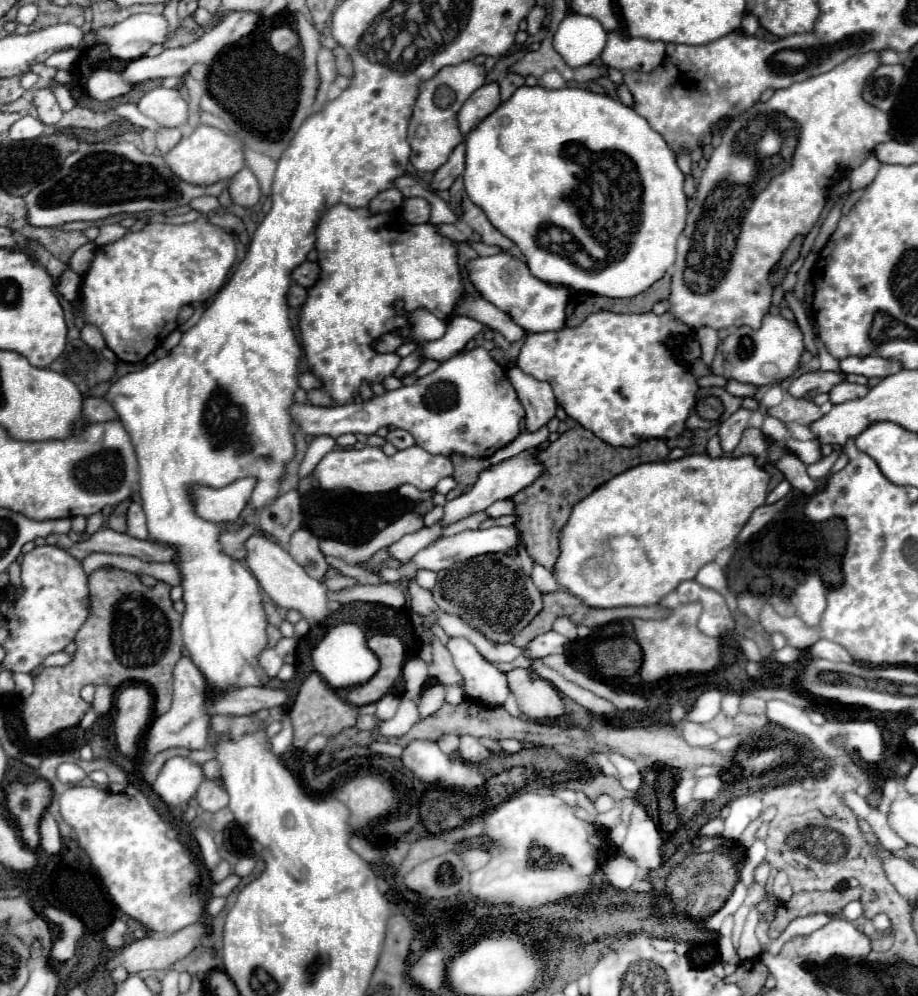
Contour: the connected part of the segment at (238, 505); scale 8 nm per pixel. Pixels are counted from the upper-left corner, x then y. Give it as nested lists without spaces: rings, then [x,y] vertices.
[[[245,477],[223,489],[193,487],[191,497],[195,501],[195,511],[199,517],[213,523],[233,523],[247,505],[253,487],[255,479]]]

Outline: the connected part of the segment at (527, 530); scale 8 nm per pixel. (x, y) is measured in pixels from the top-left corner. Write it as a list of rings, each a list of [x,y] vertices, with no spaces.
[[[573,427],[565,433],[559,435],[557,441],[549,443],[545,449],[537,453],[537,461],[543,465],[543,473],[539,479],[535,479],[531,485],[527,485],[523,491],[515,493],[511,497],[515,511],[513,515],[517,517],[515,527],[521,533],[521,539],[525,543],[527,553],[531,555],[533,561],[541,563],[549,571],[555,565],[555,559],[559,555],[559,531],[569,519],[569,513],[575,503],[585,499],[591,491],[595,491],[599,485],[609,481],[611,477],[643,465],[643,463],[655,463],[655,461],[665,461],[669,455],[669,447],[665,441],[659,439],[649,439],[639,443],[637,447],[623,449],[623,447],[611,447],[597,439],[591,431],[583,427]]]

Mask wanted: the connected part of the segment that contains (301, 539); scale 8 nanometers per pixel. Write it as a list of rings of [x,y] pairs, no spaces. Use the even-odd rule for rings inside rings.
[[[301,527],[299,531],[295,531],[295,535],[291,537],[289,545],[287,545],[287,551],[291,553],[291,557],[305,567],[305,571],[323,581],[323,575],[327,571],[327,561],[319,549],[319,539],[305,527]]]

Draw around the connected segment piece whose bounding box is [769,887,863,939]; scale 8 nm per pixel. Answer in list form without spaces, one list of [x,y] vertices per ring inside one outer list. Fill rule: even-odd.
[[[847,887],[843,891],[803,891],[793,895],[787,903],[781,903],[771,923],[771,939],[779,937],[789,921],[813,913],[839,913],[849,901],[861,897],[861,887]]]

